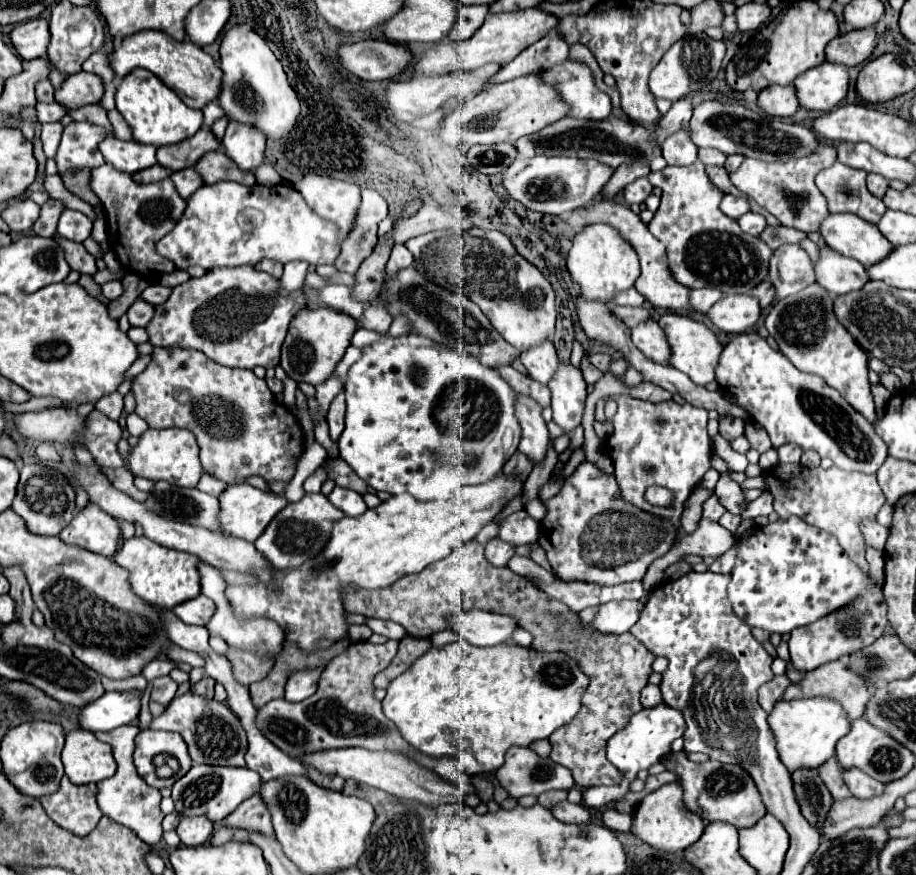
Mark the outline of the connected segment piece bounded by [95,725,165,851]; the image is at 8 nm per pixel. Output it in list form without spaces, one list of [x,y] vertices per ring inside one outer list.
[[[123,725],[119,729],[111,729],[111,731],[99,731],[95,733],[99,739],[103,739],[105,743],[109,743],[113,747],[113,757],[117,761],[117,773],[109,779],[103,779],[97,783],[99,787],[99,793],[97,793],[97,803],[101,807],[101,811],[129,827],[131,831],[137,833],[139,839],[143,839],[153,851],[157,849],[157,845],[161,843],[163,839],[163,827],[161,827],[161,821],[165,817],[165,813],[161,811],[159,803],[161,803],[161,793],[159,789],[155,787],[149,787],[141,777],[139,773],[135,771],[135,765],[133,765],[133,751],[135,751],[135,737],[139,733],[139,727],[137,725]]]

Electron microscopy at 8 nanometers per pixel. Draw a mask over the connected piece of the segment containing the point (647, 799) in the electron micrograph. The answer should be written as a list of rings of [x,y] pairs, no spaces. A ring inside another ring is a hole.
[[[679,781],[663,785],[657,791],[645,795],[643,801],[639,803],[639,807],[635,809],[633,827],[631,827],[631,833],[635,837],[639,837],[641,841],[649,843],[651,847],[655,847],[659,851],[667,851],[667,853],[687,849],[703,835],[703,831],[705,831],[705,821],[699,815],[693,815],[693,811],[689,811],[685,807],[683,787]]]

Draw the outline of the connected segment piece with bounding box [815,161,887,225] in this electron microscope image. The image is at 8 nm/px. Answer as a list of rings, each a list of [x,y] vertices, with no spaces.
[[[839,161],[819,171],[815,183],[827,199],[829,213],[855,213],[875,225],[887,209],[881,199],[869,195],[865,171],[851,169]]]

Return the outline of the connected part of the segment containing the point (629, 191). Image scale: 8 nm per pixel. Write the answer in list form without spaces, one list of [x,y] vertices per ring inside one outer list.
[[[641,177],[641,179],[633,181],[631,185],[627,185],[627,187],[623,189],[623,197],[625,197],[627,205],[643,203],[643,201],[649,197],[651,189],[653,189],[653,187],[651,187],[651,183],[647,181],[647,177]]]

